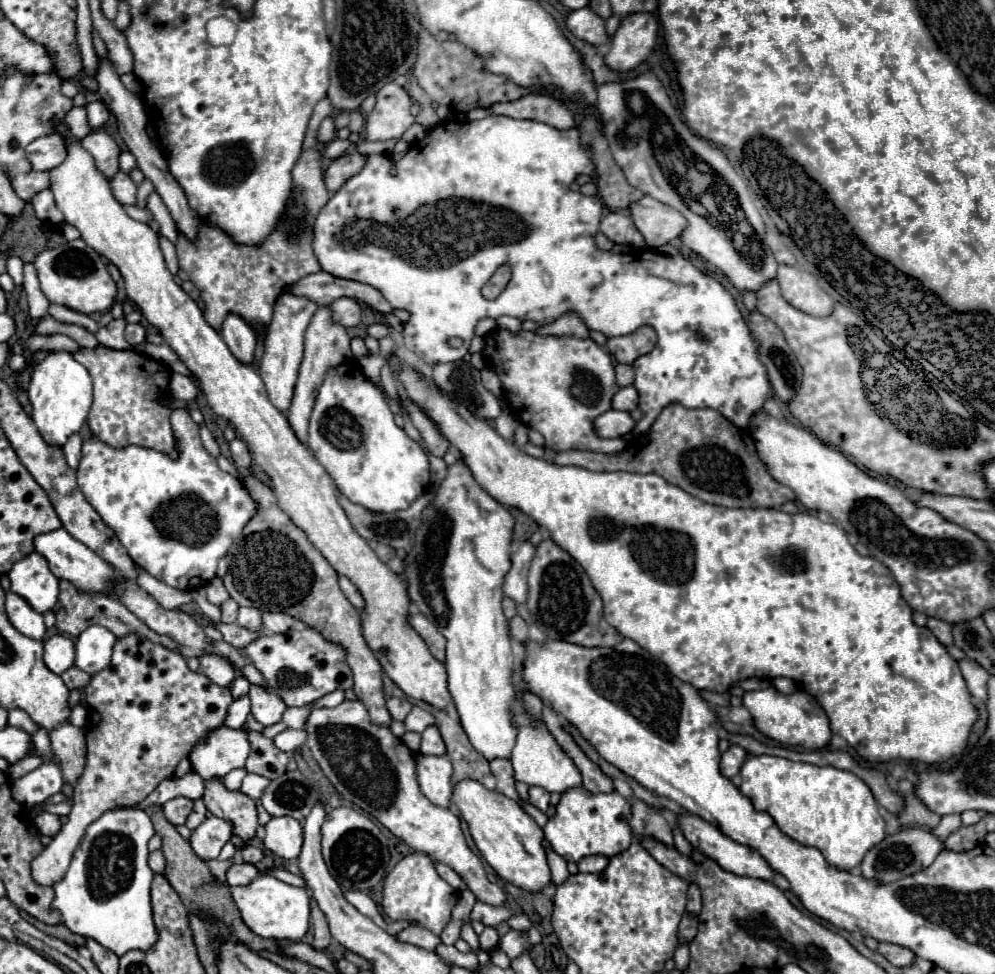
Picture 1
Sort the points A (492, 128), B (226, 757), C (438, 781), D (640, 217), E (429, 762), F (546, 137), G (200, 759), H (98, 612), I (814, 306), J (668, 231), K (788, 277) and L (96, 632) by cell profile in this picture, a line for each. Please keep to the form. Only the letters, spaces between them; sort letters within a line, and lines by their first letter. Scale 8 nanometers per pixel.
A F
B G
C E
D J
H
I K
L

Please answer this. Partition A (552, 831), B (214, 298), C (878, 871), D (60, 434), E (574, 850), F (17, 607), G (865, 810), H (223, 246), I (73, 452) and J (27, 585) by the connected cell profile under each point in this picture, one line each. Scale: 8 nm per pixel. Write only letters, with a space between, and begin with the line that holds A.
A E
B H
C
D
F
G
I
J

